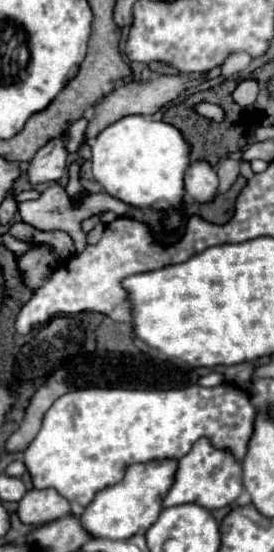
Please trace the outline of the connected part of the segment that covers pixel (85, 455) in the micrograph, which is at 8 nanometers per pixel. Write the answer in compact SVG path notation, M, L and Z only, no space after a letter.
M232 383L210 389L202 385L167 390L89 387L66 393L54 401L54 405L44 415L38 435L24 451L24 463L36 489L52 487L68 501L76 501L86 507L100 489L122 481L126 465L182 459L200 437L210 439L216 449L228 449L234 459L242 461L248 449L248 441L252 437L254 419L256 407L250 403L250 395L246 395Z

